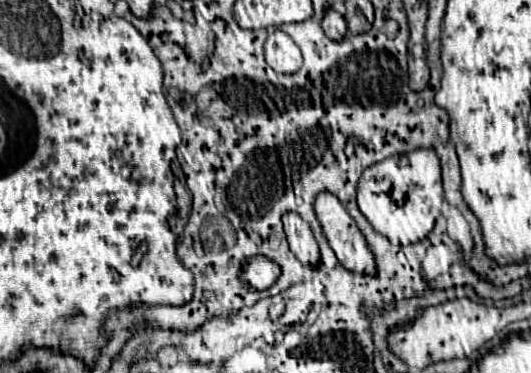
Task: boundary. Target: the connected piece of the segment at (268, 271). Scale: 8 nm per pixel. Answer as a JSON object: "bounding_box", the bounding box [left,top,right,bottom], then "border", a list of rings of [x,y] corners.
{"bounding_box":[242,256,280,290],"border":[[[256,256],[256,258],[250,258],[248,260],[248,266],[244,268],[242,276],[244,280],[254,286],[256,290],[264,290],[264,288],[270,288],[276,280],[276,276],[280,274],[280,268],[278,264],[270,262],[268,258],[264,256]]]}

